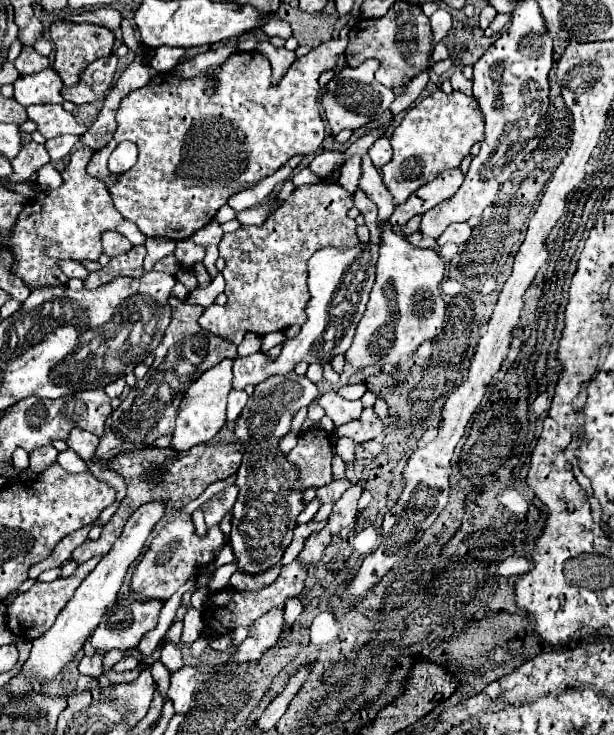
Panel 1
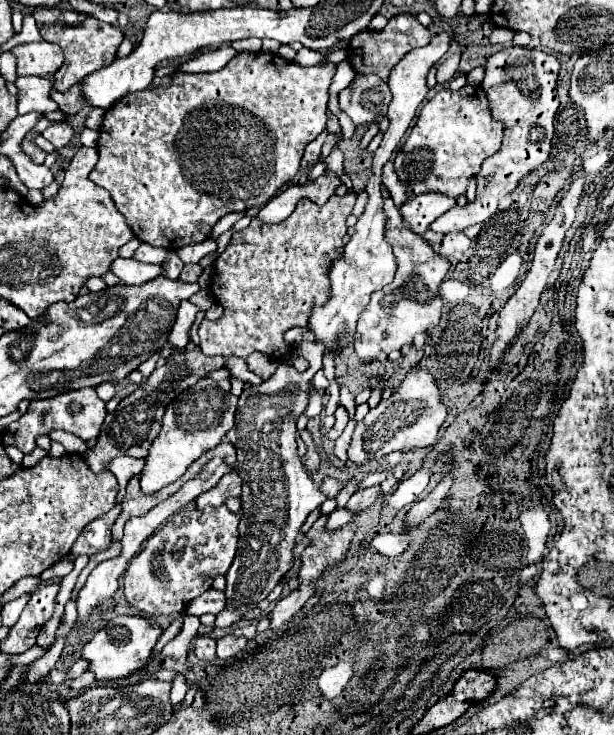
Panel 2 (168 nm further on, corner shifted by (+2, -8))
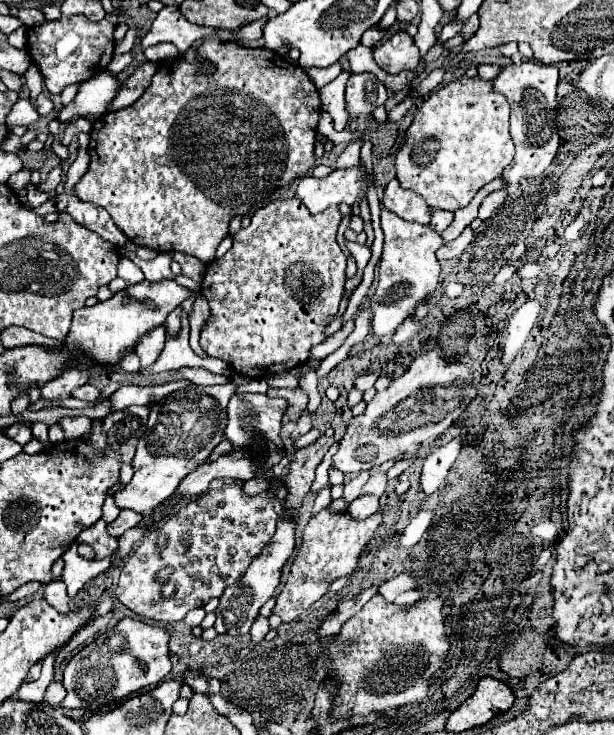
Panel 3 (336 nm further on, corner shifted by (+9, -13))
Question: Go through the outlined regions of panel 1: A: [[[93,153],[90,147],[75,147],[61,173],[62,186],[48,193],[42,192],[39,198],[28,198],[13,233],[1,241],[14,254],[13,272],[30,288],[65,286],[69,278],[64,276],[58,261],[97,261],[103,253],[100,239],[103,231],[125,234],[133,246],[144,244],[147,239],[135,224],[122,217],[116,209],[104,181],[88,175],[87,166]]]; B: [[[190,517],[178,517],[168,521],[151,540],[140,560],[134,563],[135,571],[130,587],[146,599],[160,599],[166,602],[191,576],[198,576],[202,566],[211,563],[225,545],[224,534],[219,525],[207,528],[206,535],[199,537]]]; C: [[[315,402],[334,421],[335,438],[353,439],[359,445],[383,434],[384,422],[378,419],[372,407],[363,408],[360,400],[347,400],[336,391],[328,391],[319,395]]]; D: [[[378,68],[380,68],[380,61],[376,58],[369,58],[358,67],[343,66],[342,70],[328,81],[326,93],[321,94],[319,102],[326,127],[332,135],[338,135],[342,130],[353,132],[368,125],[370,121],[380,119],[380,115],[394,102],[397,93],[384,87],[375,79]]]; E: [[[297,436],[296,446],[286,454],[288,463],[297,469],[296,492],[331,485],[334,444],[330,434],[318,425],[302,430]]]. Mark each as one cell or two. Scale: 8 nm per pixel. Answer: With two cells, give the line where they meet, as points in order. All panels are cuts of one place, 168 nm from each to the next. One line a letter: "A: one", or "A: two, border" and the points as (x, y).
A: one
B: one
C: two, border (363, 408), (358, 418), (345, 422), (336, 428)
D: one
E: one

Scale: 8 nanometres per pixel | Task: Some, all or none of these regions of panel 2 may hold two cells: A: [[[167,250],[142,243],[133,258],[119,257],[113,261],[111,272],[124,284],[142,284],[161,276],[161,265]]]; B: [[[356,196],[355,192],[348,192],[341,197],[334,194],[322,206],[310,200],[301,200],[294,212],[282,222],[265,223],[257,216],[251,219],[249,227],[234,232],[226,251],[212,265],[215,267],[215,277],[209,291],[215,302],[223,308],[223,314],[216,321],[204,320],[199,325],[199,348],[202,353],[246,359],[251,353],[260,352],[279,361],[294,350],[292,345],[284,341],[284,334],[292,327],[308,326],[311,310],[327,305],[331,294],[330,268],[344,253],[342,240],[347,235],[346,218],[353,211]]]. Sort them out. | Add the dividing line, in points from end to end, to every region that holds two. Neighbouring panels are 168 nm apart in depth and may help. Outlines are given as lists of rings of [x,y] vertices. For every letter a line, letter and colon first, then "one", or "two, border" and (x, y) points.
A: two, border (133, 258), (147, 262), (160, 266)
B: one

